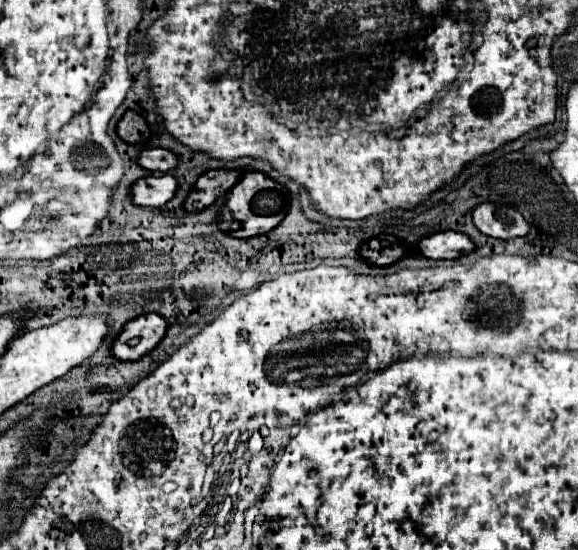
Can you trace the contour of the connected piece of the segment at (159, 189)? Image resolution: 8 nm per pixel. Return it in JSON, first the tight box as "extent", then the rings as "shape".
{"extent":[131,174,177,208],"shape":[[[171,174],[141,178],[131,188],[133,202],[147,208],[165,206],[175,196],[175,192],[177,192],[177,180]]]}

